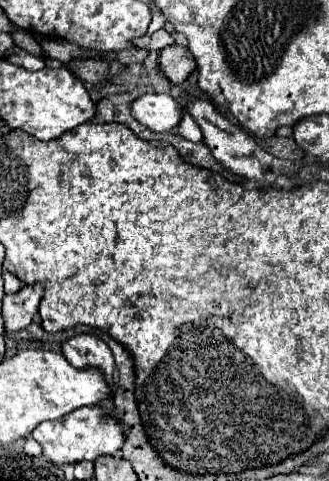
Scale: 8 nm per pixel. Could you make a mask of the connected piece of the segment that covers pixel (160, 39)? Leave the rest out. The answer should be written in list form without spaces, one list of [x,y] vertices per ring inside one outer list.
[[[158,29],[156,33],[152,33],[152,35],[144,35],[144,37],[136,39],[134,43],[136,43],[136,48],[139,49],[146,48],[160,51],[160,49],[164,49],[166,45],[172,45],[172,43],[174,43],[174,37],[172,37],[170,33],[166,33],[164,29]]]

